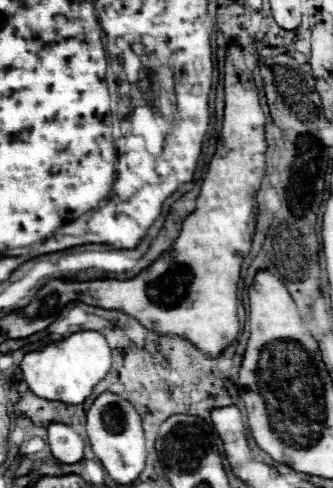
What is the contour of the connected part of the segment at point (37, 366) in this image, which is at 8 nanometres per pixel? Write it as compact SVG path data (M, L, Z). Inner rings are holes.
M75 332L61 342L45 346L41 352L25 354L21 370L31 392L39 398L59 400L65 404L83 404L93 392L93 388L111 370L111 348L101 332Z

